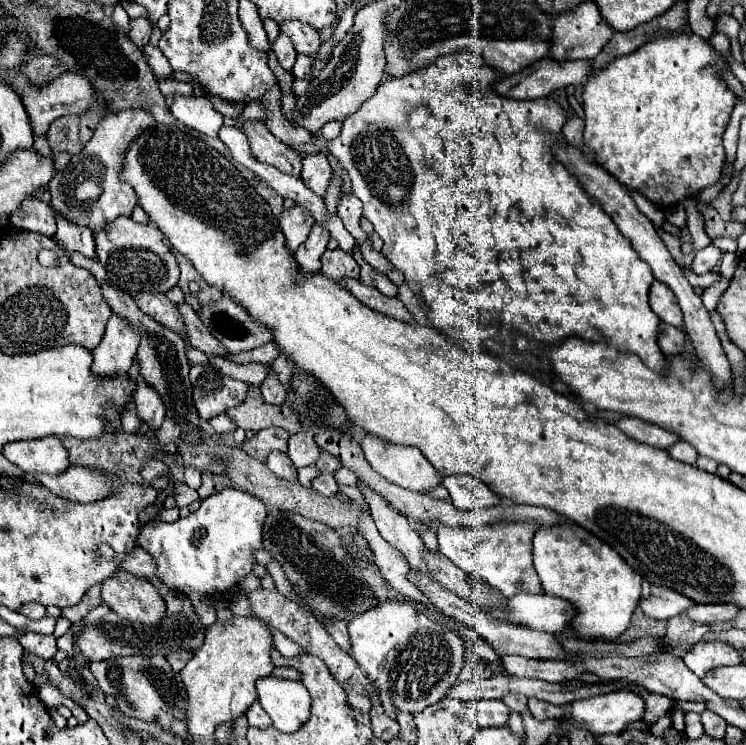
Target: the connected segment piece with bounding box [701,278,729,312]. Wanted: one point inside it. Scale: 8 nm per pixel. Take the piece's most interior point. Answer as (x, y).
(710, 297)

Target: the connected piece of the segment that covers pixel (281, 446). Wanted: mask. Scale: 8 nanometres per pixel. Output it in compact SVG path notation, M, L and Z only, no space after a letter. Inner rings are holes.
M267 428L267 430L257 432L253 438L245 440L245 442L241 444L241 448L243 448L249 456L253 456L255 460L265 462L265 458L267 458L269 452L273 452L273 450L287 452L287 440L289 440L289 434L287 434L285 430Z

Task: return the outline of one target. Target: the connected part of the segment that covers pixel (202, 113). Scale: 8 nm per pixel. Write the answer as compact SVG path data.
M173 96L171 112L179 122L183 122L189 128L195 128L207 136L217 136L217 130L223 124L223 116L211 106L207 98L195 98L195 96Z

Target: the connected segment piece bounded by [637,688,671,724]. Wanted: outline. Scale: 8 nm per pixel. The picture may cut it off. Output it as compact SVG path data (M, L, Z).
M645 688L637 690L637 694L645 700L647 708L645 708L645 714L643 714L643 722L645 724L655 724L661 716L665 716L669 710L671 710L671 700L665 698L663 694L655 694L655 692L649 692Z

